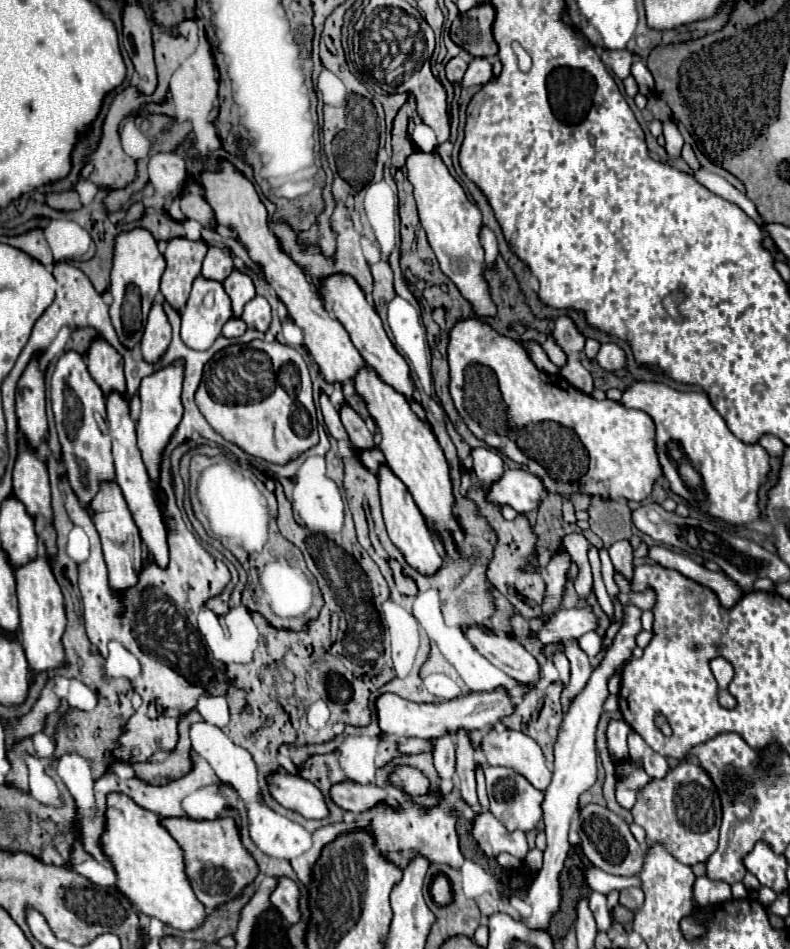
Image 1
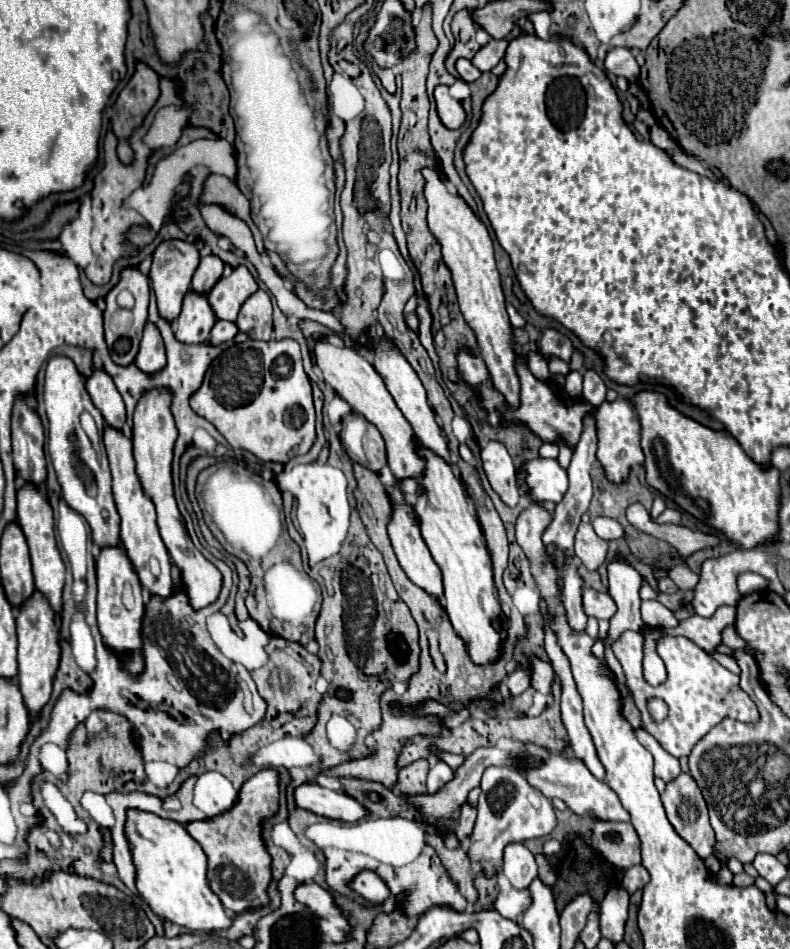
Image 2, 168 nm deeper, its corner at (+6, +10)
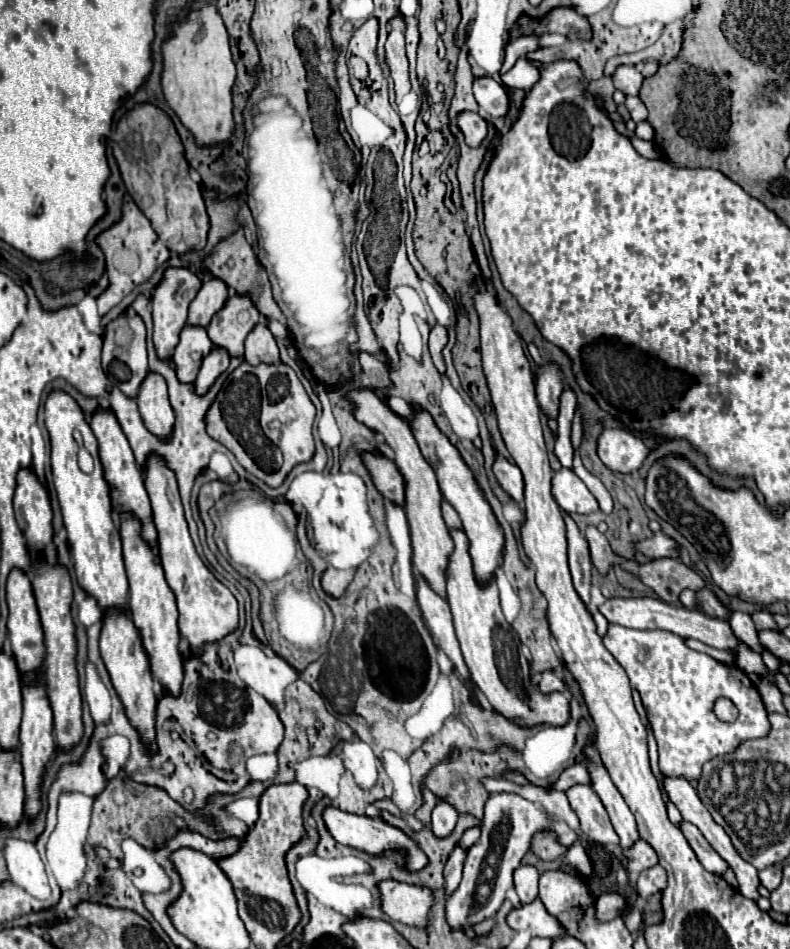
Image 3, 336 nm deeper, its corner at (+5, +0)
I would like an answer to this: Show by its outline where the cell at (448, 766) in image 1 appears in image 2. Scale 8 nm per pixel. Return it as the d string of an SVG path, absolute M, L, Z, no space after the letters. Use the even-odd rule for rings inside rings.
M435 760L431 762L429 768L429 776L427 776L427 792L433 794L437 792L443 784L447 784L453 778L453 770L443 762L443 760Z

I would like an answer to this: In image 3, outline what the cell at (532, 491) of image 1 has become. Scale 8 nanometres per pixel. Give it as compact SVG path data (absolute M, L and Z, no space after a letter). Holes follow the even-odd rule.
M562 468L552 478L552 494L558 506L570 514L588 514L598 512L598 500L586 488L586 484L568 468Z

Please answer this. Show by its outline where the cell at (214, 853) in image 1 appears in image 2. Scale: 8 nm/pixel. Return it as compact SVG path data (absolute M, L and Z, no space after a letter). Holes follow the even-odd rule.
M261 770L249 778L237 796L237 802L225 814L195 820L185 824L189 836L193 836L207 856L207 882L221 904L231 912L245 908L259 908L267 904L267 884L271 880L271 858L261 840L261 820L273 816L279 806L277 772Z

